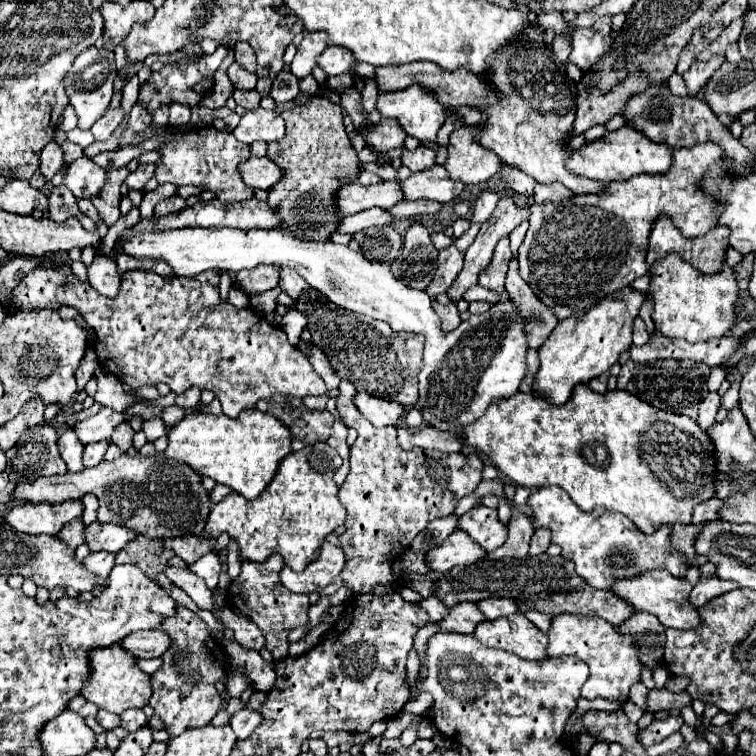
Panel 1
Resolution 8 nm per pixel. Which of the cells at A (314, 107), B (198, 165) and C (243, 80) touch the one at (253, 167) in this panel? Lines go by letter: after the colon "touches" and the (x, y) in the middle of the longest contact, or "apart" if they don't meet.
A: touches (278, 167)
B: touches (240, 174)
C: apart

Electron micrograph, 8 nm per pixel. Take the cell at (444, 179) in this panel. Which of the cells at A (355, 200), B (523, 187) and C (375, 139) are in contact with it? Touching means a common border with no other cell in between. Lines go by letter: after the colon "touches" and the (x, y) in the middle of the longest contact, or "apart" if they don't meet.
A: touches (402, 190)
B: apart
C: apart

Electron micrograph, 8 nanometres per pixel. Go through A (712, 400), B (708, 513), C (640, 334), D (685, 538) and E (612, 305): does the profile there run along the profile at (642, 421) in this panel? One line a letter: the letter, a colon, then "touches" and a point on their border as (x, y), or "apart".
A: touches (699, 425)
B: touches (698, 504)
C: apart
D: touches (680, 523)
E: touches (555, 403)

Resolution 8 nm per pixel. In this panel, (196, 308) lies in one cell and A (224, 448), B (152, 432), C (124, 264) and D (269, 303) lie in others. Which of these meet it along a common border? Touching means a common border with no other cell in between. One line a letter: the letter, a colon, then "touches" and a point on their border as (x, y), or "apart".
A: touches (239, 413)
B: apart
C: touches (148, 271)
D: touches (257, 312)

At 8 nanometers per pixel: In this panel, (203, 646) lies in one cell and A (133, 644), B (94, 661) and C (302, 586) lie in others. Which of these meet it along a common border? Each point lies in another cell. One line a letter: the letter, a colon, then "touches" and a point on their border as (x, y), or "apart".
A: touches (169, 639)
B: touches (151, 689)
C: apart

